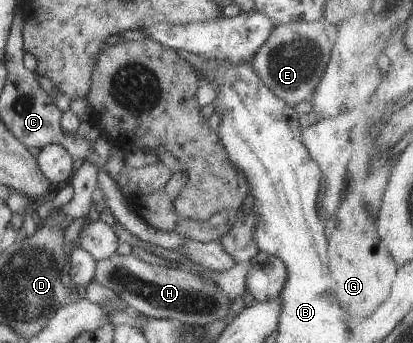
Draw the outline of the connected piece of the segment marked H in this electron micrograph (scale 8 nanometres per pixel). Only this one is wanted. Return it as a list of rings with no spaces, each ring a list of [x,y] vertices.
[[[114,253],[106,259],[97,260],[93,281],[113,291],[118,299],[124,300],[126,305],[133,307],[139,314],[144,314],[148,318],[176,320],[184,325],[204,326],[215,319],[222,319],[228,313],[230,305],[224,292],[202,276],[189,272],[186,268],[147,264],[133,255],[121,256]]]

